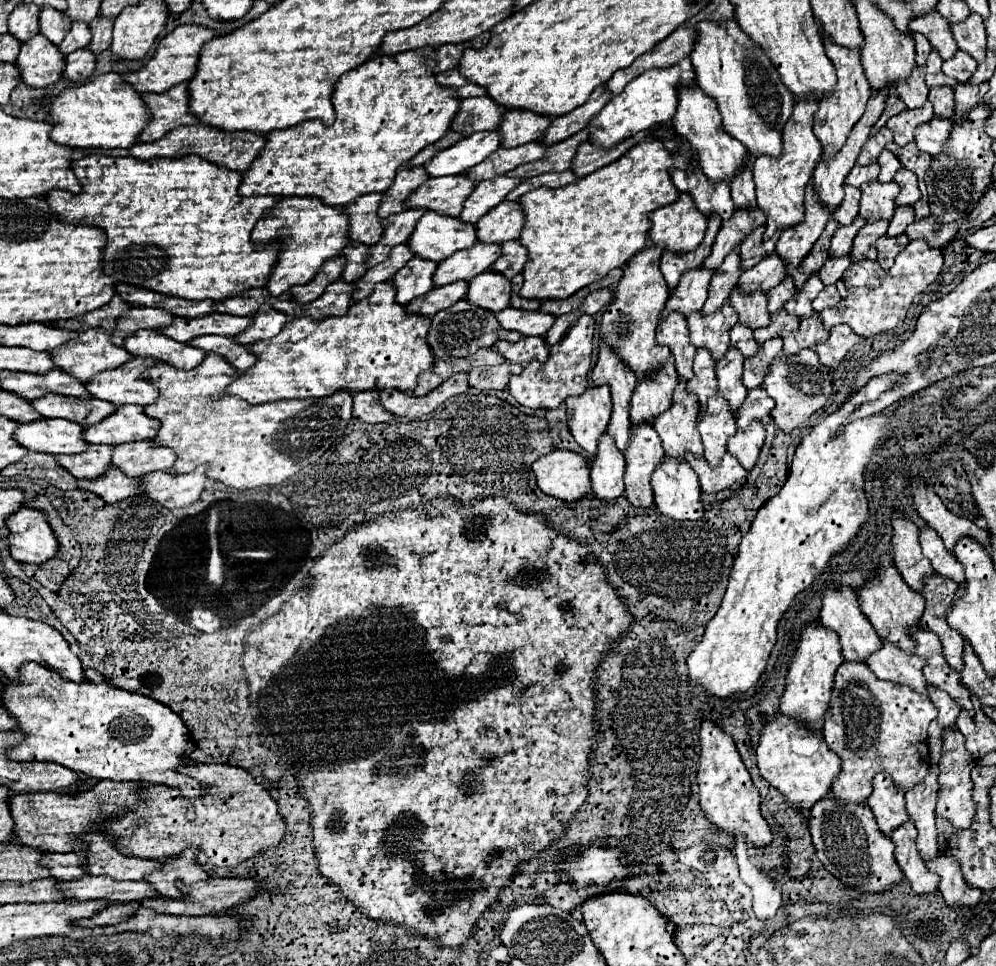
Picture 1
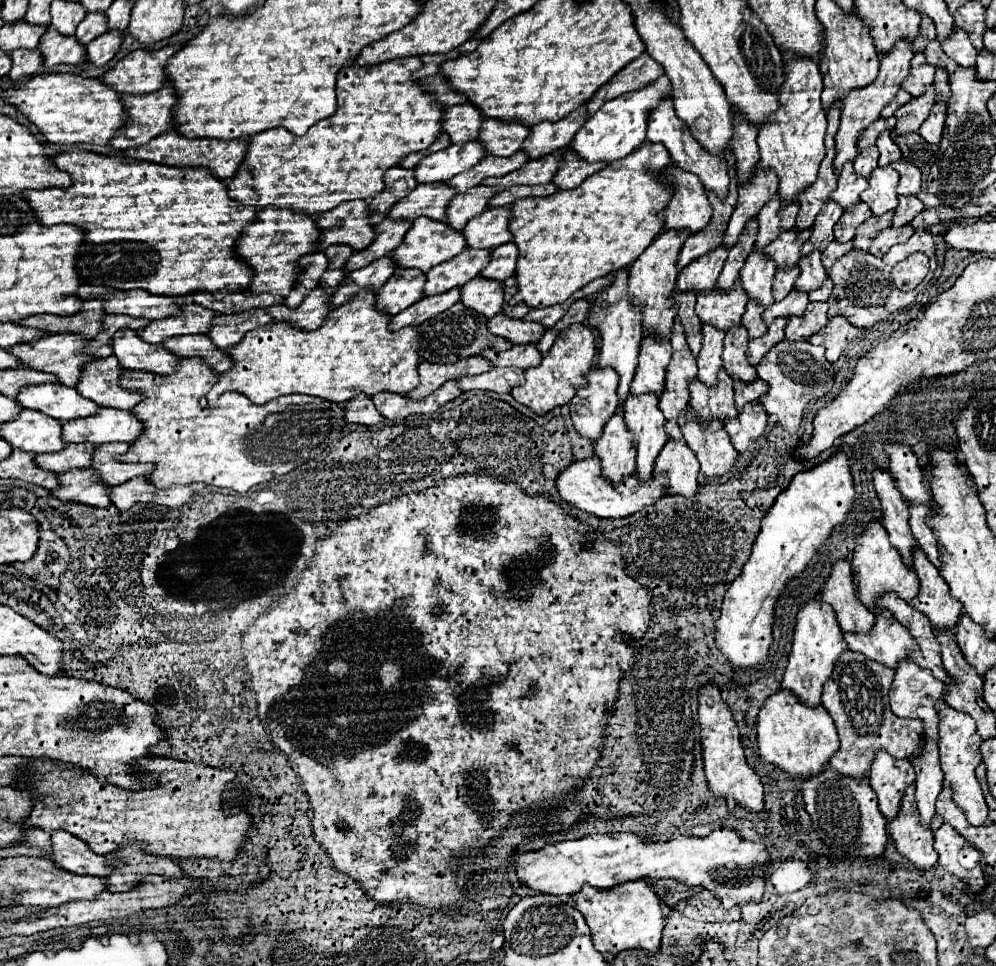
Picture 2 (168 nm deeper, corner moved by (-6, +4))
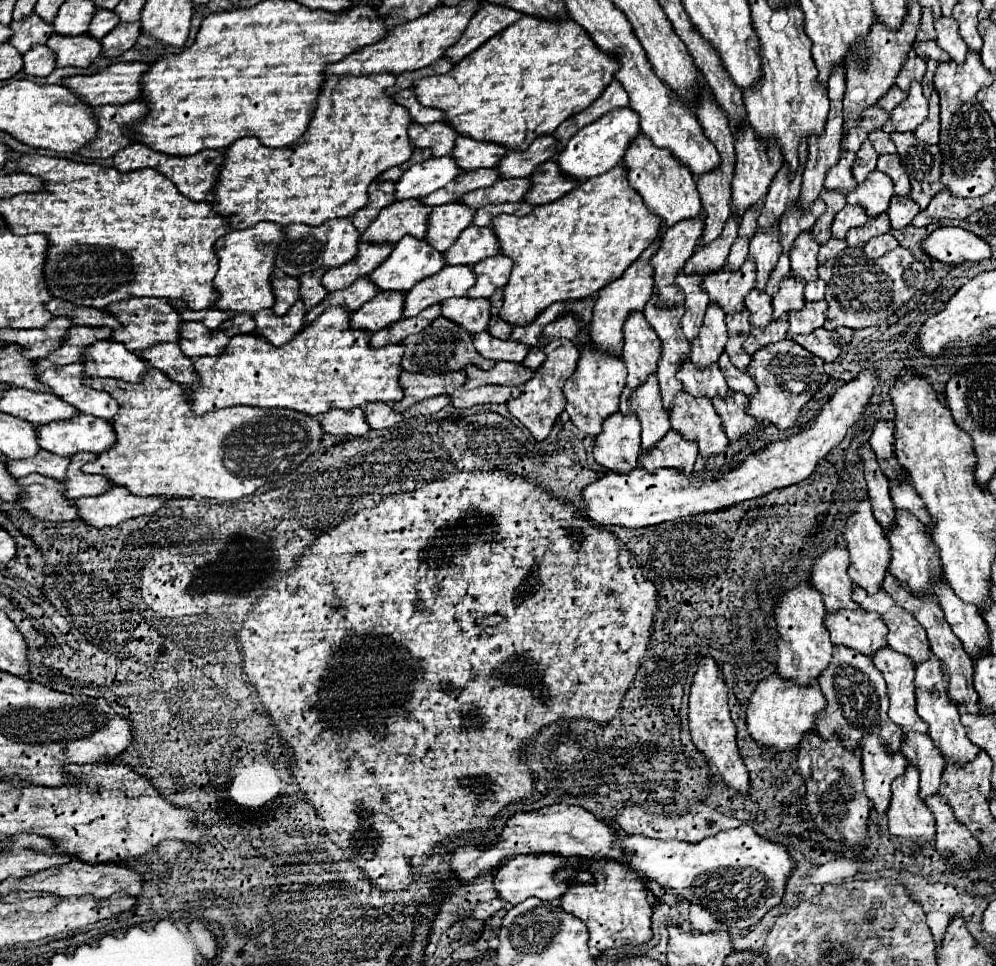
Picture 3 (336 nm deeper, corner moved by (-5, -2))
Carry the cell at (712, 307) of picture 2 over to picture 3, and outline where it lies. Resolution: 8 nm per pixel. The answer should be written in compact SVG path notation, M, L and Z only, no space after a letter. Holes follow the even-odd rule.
M746 259L740 271L730 271L730 267L722 267L722 271L714 275L706 275L702 289L710 295L710 301L718 303L726 315L738 313L744 309L744 297L754 287L754 259Z

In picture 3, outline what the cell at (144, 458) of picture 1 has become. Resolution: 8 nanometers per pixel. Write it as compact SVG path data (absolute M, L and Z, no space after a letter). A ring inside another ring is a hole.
M78 453L70 457L70 467L66 469L66 479L62 481L62 485L66 487L64 495L68 499L80 499L80 497L88 497L88 495L100 495L104 491L108 491L112 485L108 483L108 479L104 479L102 475L86 475L82 473L82 465L92 461L96 455L92 453Z

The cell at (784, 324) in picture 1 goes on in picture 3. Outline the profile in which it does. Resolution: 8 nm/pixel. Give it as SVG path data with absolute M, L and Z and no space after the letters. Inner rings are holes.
M790 273L786 279L782 279L782 287L778 289L778 295L774 295L772 307L774 307L774 319L778 319L784 313L790 311L798 311L804 307L804 281L794 277L794 273Z

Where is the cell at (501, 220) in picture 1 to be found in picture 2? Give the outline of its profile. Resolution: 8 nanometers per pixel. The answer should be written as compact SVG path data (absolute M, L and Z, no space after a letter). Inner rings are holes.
M489 207L481 215L473 217L463 229L467 245L475 249L495 249L497 245L513 241L509 219L511 207Z

